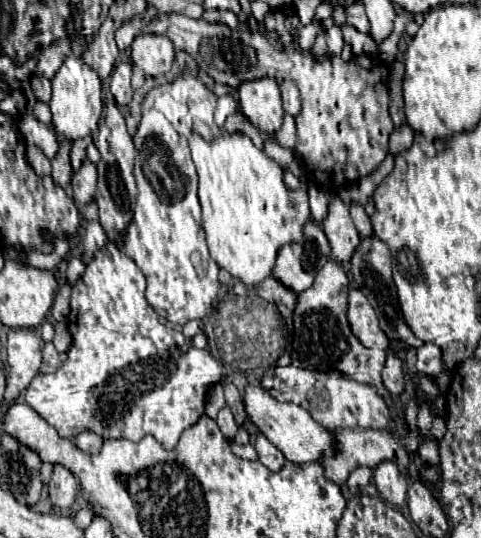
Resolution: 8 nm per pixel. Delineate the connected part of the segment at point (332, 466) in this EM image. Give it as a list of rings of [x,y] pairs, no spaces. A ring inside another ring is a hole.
[[[339,429],[335,431],[335,439],[337,439],[337,455],[333,457],[325,457],[321,459],[323,467],[325,467],[325,477],[331,479],[333,483],[343,483],[349,473],[359,467],[359,465],[367,465],[371,469],[375,469],[381,461],[393,461],[401,467],[409,465],[409,455],[407,451],[401,447],[401,443],[389,433],[389,431],[373,431],[373,429]]]

